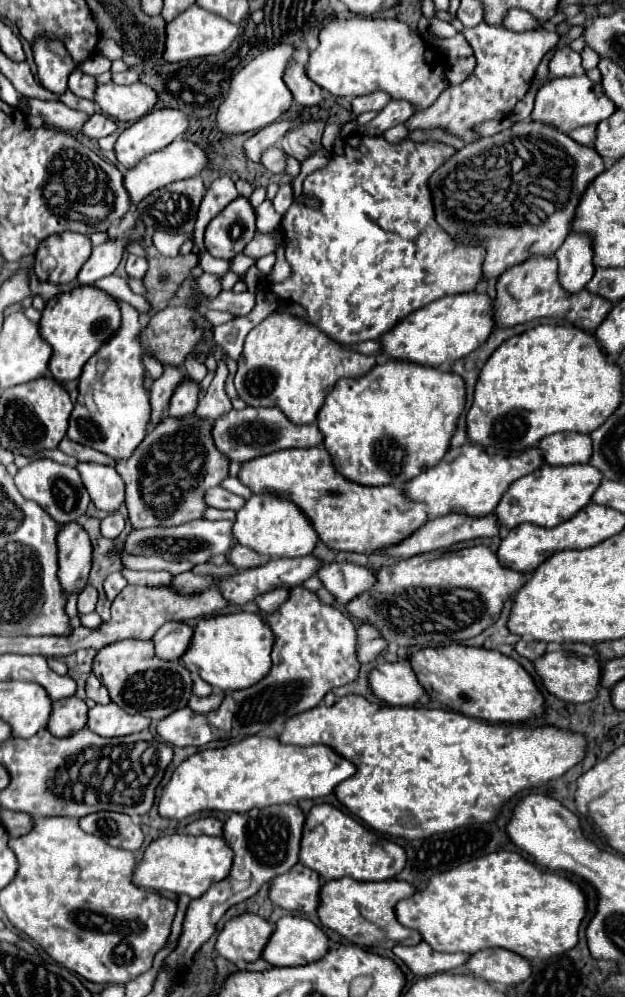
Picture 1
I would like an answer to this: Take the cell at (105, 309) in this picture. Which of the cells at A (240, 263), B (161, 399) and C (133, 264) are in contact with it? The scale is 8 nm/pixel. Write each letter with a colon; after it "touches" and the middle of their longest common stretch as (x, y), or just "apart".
A: apart
B: apart
C: apart

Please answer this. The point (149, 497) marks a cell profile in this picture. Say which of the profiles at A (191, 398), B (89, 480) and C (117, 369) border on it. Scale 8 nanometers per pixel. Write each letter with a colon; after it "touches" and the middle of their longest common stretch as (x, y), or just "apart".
A: touches (179, 417)
B: touches (123, 482)
C: touches (137, 446)

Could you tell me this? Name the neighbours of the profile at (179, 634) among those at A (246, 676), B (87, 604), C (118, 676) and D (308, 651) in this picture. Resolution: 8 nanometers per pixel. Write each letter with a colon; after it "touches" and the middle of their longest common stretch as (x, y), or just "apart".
A: touches (189, 641)
B: apart
C: touches (160, 657)
D: apart

